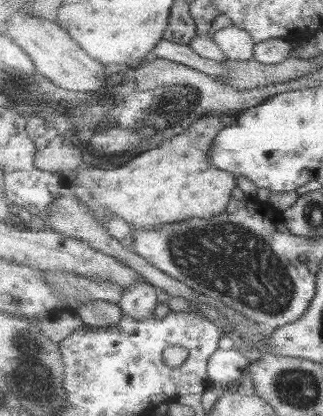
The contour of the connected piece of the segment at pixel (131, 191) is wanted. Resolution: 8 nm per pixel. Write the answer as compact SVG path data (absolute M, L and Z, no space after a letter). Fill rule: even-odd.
M202 118L187 132L136 157L131 164L119 170L96 166L73 172L69 181L74 184L69 186L84 203L90 205L104 227L112 215L124 218L138 230L192 218L212 219L224 214L233 201L232 190L238 188L239 176L221 170L210 158L214 142L224 130L221 118Z

